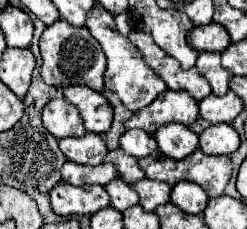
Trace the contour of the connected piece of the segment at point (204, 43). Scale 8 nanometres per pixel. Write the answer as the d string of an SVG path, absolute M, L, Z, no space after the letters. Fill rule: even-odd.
M211 22L207 26L193 26L189 32L189 44L199 52L223 52L227 44L231 44L231 38L223 26Z

